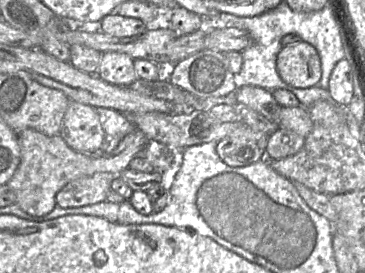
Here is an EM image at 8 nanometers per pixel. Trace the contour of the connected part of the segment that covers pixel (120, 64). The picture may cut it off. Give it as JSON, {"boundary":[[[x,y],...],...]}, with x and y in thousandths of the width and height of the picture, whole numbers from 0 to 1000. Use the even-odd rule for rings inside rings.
{"boundary":[[[315,187],[279,194],[266,278],[321,315],[353,315],[378,286],[367,216],[351,198]]]}

